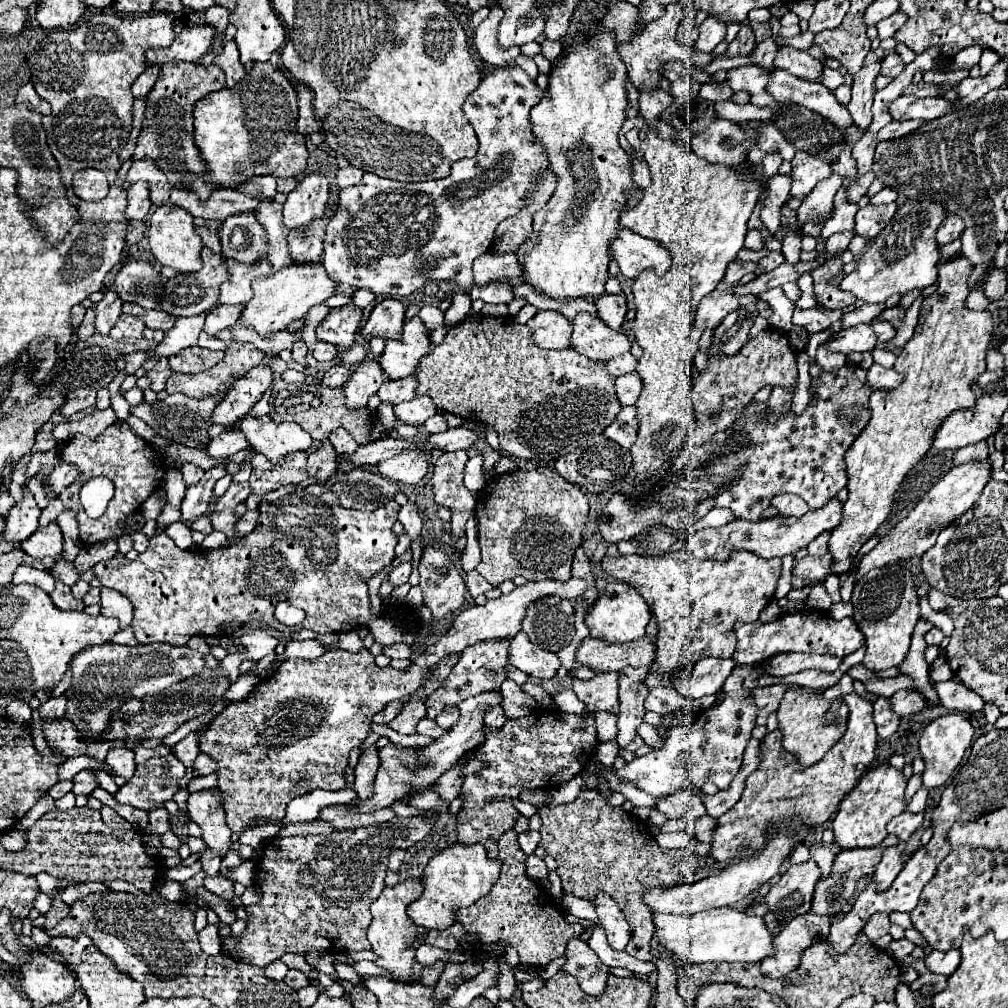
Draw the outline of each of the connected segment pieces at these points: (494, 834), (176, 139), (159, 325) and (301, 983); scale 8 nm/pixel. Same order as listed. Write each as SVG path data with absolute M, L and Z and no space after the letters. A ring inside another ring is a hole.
M598 673L588 681L574 677L572 689L578 695L578 699L584 701L588 707L588 713L582 717L566 715L566 713L560 713L558 709L538 707L530 715L524 715L518 719L508 719L500 729L484 727L486 739L484 739L482 747L476 747L468 755L464 755L464 759L466 759L466 763L462 767L464 783L462 783L462 791L460 791L460 799L464 801L464 807L458 813L458 841L460 843L466 843L466 845L482 843L488 851L488 857L496 857L498 839L502 837L504 831L512 829L516 825L516 819L520 817L520 811L514 807L512 801L518 799L518 795L524 789L548 789L550 791L584 771L584 767L598 743L596 727L594 727L594 713L596 711L610 711L614 715L618 713L618 673Z
M178 61L162 65L156 87L146 97L142 135L138 137L138 145L132 155L132 159L154 159L154 163L168 175L168 181L174 187L192 191L200 201L210 199L212 191L220 187L208 179L210 175L206 171L202 153L194 143L194 105L204 95L222 87L226 87L224 75L214 63L202 65Z
M125 302L122 305L122 311L128 313L128 315L138 315L138 319L144 321L146 327L150 329L162 329L162 331L170 331L174 327L174 317L160 311L160 309L142 309L138 305L132 305L132 303Z
M288 971L288 975L284 977L284 981L294 989L294 991L298 991L298 989L302 989L302 987L306 987L306 985L310 985L310 979L302 973L302 971Z

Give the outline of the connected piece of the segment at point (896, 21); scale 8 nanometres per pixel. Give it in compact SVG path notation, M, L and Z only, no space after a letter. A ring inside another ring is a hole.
M894 13L894 15L886 17L886 19L882 19L882 21L876 25L876 29L878 29L878 39L884 41L884 39L894 37L894 33L896 33L904 23L906 23L906 15L902 15L902 13Z

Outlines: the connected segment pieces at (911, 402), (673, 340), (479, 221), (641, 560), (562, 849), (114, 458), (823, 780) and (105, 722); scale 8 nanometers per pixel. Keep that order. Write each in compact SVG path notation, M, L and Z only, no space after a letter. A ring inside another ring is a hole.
M962 253L948 261L938 261L938 287L936 293L926 297L920 305L918 325L912 339L900 351L894 369L904 375L904 381L894 389L876 389L870 395L870 421L864 431L856 437L852 447L846 453L846 473L848 473L848 501L842 507L842 521L830 533L828 551L834 557L832 573L846 573L852 567L852 559L858 549L874 535L874 531L884 523L890 515L890 507L894 503L894 493L898 491L906 473L926 455L930 449L932 437L940 427L942 419L946 419L956 409L974 407L976 395L970 389L970 381L986 369L986 349L992 335L992 315L990 311L972 311L966 307L966 297L972 291L970 279L972 267L962 259Z
M653 128L648 130L645 139L641 139L638 129L627 133L626 139L646 159L652 183L644 189L644 197L638 205L620 213L620 225L642 237L656 239L672 255L672 267L666 275L658 277L654 269L646 269L632 285L636 303L634 339L642 347L636 373L644 389L636 401L640 427L630 453L634 457L634 485L644 485L644 481L672 463L694 419L690 389L692 365L699 347L697 342L688 342L688 335L700 299L716 289L724 277L726 265L736 259L738 251L744 247L748 233L746 221L760 199L762 181L758 179L758 167L748 159L736 167L708 163L694 155L692 147L660 139Z
M510 65L510 67L502 67L502 69L496 69L494 73L490 73L486 79L480 81L480 85L466 97L462 109L466 113L466 117L470 119L474 131L476 131L476 137L478 137L478 153L472 157L472 159L462 159L462 161L456 161L452 165L452 171L448 177L444 179L438 179L438 181L424 181L424 183L400 183L400 181L390 181L390 179L382 179L374 173L364 173L364 177L360 179L358 185L354 187L348 187L348 189L340 189L340 195L338 195L338 211L336 215L330 219L328 227L326 227L326 235L324 235L324 257L322 257L322 265L328 273L328 277L334 281L334 283L344 283L344 285L350 285L354 289L368 289L372 291L376 297L380 295L388 295L388 297L406 297L410 293L414 293L416 289L424 287L426 283L430 281L450 281L450 283L456 283L458 287L464 287L464 289L470 289L474 283L472 283L472 261L486 253L494 241L494 231L498 227L500 221L504 221L506 217L512 217L516 215L524 203L526 203L526 195L530 195L530 191L534 191L534 187L538 185L538 179L542 177L542 171L548 169L548 157L546 157L546 151L544 147L538 143L538 139L534 139L534 131L532 131L532 123L530 123L530 115L528 111L544 97L546 91L538 89L534 79L530 79L518 65Z
M685 550L648 559L642 555L604 557L602 569L634 587L650 605L658 623L656 663L670 675L678 667L688 667L702 657L730 659L736 649L734 623L756 621L760 611L774 599L780 577L780 559L758 559L748 551L734 551L726 563L700 561Z
M582 791L572 803L540 807L538 815L542 817L542 839L538 845L556 859L562 889L590 901L598 891L612 895L632 929L626 953L640 961L654 961L654 911L646 907L642 895L654 887L692 883L698 869L698 857L692 845L684 849L660 849L644 821L626 813L622 807L610 807L606 799L594 791Z
M116 421L96 439L76 435L74 439L70 439L68 443L62 445L60 455L62 455L62 461L66 461L70 465L76 465L76 469L80 473L80 477L60 493L60 501L64 503L64 507L68 511L76 513L78 527L80 527L80 539L82 539L84 545L94 545L94 543L114 539L116 535L120 535L124 523L128 519L132 519L132 515L140 511L140 505L162 485L162 479L164 479L164 473L166 473L162 457L156 453L156 449L148 441L144 441L142 437L134 435L130 425L124 423L124 421ZM98 475L104 475L104 477L112 479L112 483L116 487L116 493L114 493L106 513L100 519L92 521L84 513L84 507L78 499L78 493L80 493L80 487L88 479L98 477Z
M844 693L842 699L850 707L848 731L840 743L818 763L800 767L790 753L782 751L778 729L762 739L762 761L758 769L746 777L746 787L740 801L716 819L718 823L712 833L714 839L710 843L710 857L716 861L730 861L740 857L742 849L746 849L746 853L758 851L764 847L766 829L772 829L776 823L784 823L790 817L792 823L804 823L808 827L822 825L832 817L832 813L838 809L838 803L854 789L868 763L874 759L878 741L876 727L872 723L872 703L858 693Z
M104 643L104 645L90 645L74 655L70 661L72 669L72 685L68 687L66 695L66 719L72 721L72 725L86 727L90 735L98 735L98 731L106 731L110 727L110 715L118 711L118 703L126 703L128 699L144 699L146 695L152 695L160 689L170 687L172 683L186 681L188 677L194 677L204 669L204 659L198 651L192 651L190 647L174 647L168 643L150 643L150 645L116 645L116 643Z

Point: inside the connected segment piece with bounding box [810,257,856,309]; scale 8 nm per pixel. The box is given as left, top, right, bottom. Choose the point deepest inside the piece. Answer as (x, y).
(826, 286)

